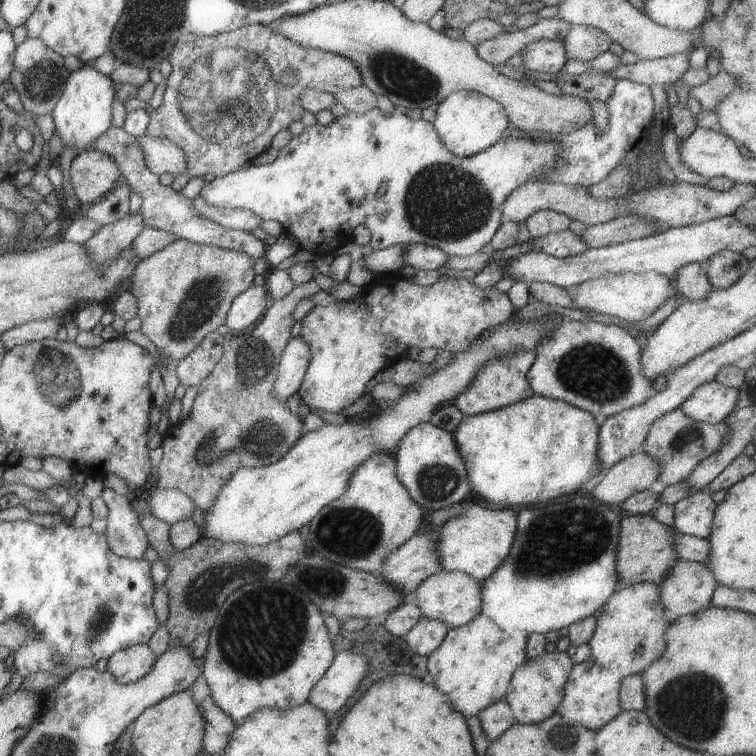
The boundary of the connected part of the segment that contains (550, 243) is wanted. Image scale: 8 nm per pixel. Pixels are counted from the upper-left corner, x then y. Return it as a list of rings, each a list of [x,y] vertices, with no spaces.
[[[572,230],[550,232],[544,236],[530,237],[529,239],[532,240],[530,252],[544,252],[544,254],[554,257],[567,258],[589,250],[586,242],[578,234],[574,234]]]

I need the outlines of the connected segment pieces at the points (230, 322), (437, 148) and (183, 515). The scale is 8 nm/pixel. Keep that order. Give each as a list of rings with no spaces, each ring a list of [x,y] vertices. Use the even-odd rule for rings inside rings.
[[[266,285],[252,286],[234,298],[225,324],[233,331],[248,328],[266,312],[268,299]]]
[[[394,106],[394,111],[391,114],[383,114],[378,108],[372,108],[372,110],[364,112],[364,114],[355,114],[349,111],[346,116],[337,117],[332,124],[327,126],[317,123],[314,126],[304,128],[302,134],[292,136],[291,142],[278,152],[278,157],[272,164],[264,164],[264,166],[252,165],[250,168],[246,168],[246,170],[240,168],[235,172],[226,174],[226,176],[216,177],[212,182],[205,184],[199,196],[202,196],[212,206],[218,206],[218,208],[247,209],[254,214],[258,214],[263,221],[280,222],[284,232],[295,236],[298,239],[300,248],[312,252],[315,257],[333,253],[337,249],[344,249],[353,237],[353,230],[362,224],[366,225],[372,232],[372,246],[370,249],[373,251],[398,244],[404,247],[414,244],[426,244],[430,247],[440,248],[449,256],[464,257],[477,254],[480,250],[483,250],[486,244],[492,241],[492,236],[496,234],[496,230],[500,228],[502,222],[499,207],[508,198],[508,194],[511,194],[512,190],[516,190],[518,186],[522,186],[526,182],[542,180],[542,172],[556,166],[558,154],[560,154],[560,146],[556,142],[552,142],[552,140],[544,142],[540,138],[534,140],[530,136],[516,138],[516,136],[510,136],[507,133],[505,138],[486,148],[486,150],[470,157],[460,158],[446,150],[446,146],[440,142],[440,136],[438,136],[433,127],[433,122],[427,122],[423,117],[420,120],[412,120],[406,116],[405,110],[398,106]],[[382,182],[386,182],[388,191],[384,196],[377,196],[377,191]]]
[[[152,490],[147,500],[150,513],[169,526],[192,518],[196,504],[180,490]]]

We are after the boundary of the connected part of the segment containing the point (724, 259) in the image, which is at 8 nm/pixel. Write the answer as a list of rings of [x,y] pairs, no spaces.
[[[722,250],[709,260],[709,268],[704,268],[712,287],[728,288],[740,280],[744,270],[748,270],[750,261],[742,253]]]

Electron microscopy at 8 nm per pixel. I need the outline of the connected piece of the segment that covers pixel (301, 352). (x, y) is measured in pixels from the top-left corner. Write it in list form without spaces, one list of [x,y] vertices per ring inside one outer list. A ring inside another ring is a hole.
[[[300,335],[291,337],[284,348],[282,359],[278,364],[278,376],[274,382],[274,394],[278,400],[286,403],[290,396],[299,392],[310,358],[312,354],[302,337]]]

